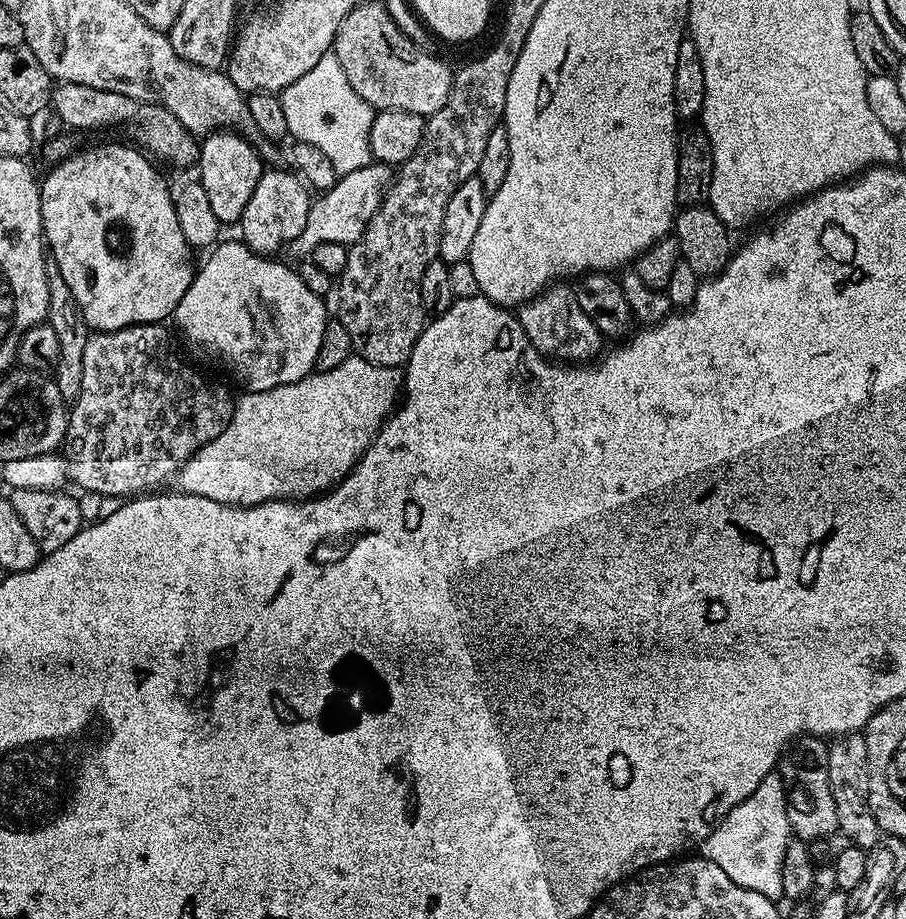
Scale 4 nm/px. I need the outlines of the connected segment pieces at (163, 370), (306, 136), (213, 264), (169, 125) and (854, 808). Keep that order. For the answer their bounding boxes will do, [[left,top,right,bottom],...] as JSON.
[[66,323,234,498],[279,54,374,174],[174,242,330,392],[50,82,197,168],[828,732,882,850]]

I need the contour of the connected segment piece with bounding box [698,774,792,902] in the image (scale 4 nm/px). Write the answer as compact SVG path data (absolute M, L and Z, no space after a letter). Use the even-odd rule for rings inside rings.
M773 774L762 778L758 788L729 812L719 817L718 826L699 845L699 855L713 860L729 878L734 878L746 890L754 890L773 902L784 896L782 886L783 858L792 827L788 821L788 797L783 780Z

